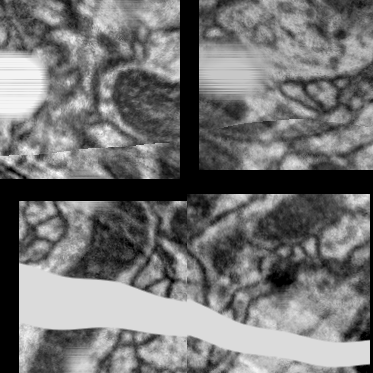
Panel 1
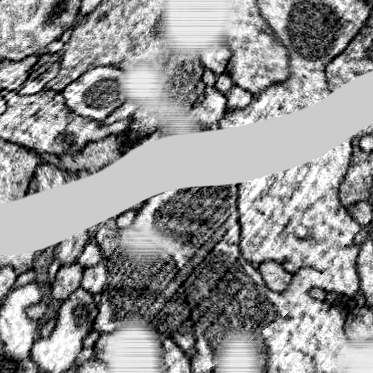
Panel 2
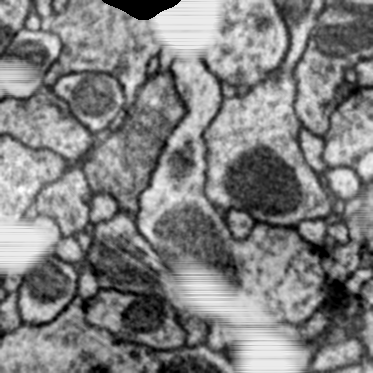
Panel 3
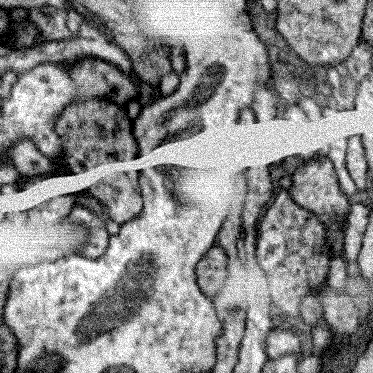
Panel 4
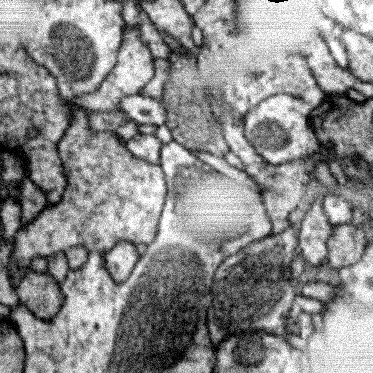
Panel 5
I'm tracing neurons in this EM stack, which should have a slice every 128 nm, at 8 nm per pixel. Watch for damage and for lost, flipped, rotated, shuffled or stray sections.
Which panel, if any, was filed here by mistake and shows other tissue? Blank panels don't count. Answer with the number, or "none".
1

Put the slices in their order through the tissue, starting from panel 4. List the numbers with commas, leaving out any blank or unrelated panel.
4, 5, 2, 3

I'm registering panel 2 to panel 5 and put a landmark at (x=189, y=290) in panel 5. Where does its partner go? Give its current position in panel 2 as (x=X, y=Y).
(x=209, y=294)

